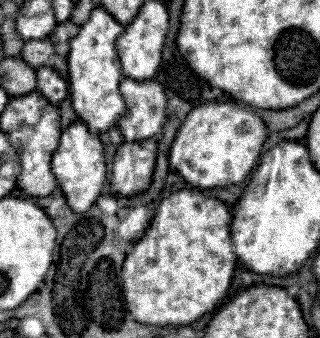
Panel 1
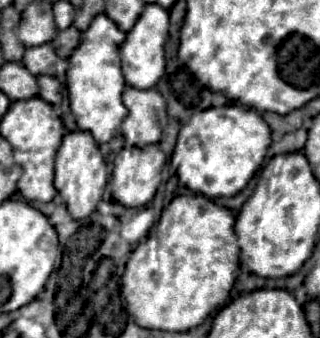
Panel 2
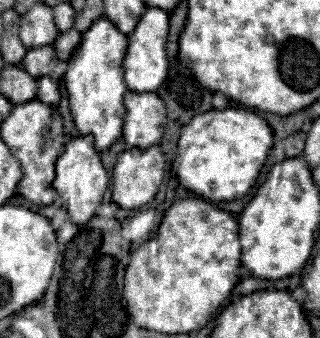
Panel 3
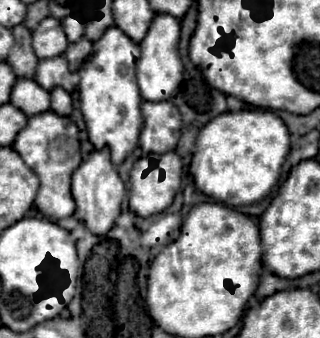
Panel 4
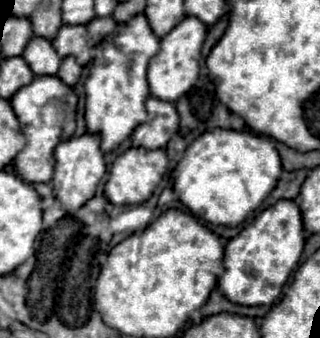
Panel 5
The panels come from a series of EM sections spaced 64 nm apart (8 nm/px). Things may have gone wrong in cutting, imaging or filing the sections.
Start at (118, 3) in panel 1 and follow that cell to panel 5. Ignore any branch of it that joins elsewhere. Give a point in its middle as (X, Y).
(165, 9)

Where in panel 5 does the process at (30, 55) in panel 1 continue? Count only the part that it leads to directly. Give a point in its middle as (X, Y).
(71, 42)

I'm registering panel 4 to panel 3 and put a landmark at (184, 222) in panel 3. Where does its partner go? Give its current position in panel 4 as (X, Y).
(203, 224)

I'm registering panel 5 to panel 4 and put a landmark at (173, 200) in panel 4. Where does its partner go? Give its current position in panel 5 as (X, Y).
(148, 195)

